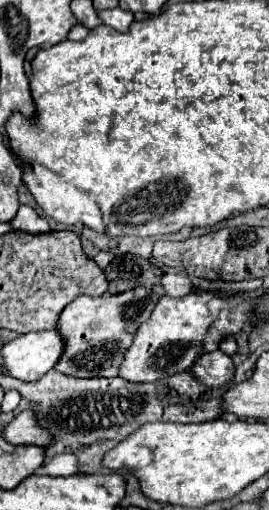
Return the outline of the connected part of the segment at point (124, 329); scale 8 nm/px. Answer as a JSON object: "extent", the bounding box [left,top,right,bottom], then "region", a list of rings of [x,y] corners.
{"extent":[56,287,158,377],"region":[[[136,287],[118,295],[102,297],[76,297],[60,313],[56,331],[64,339],[64,355],[56,363],[56,371],[72,377],[116,377],[120,373],[120,363],[124,361],[124,351],[132,345],[132,335],[150,317],[158,295],[144,287]]]}

